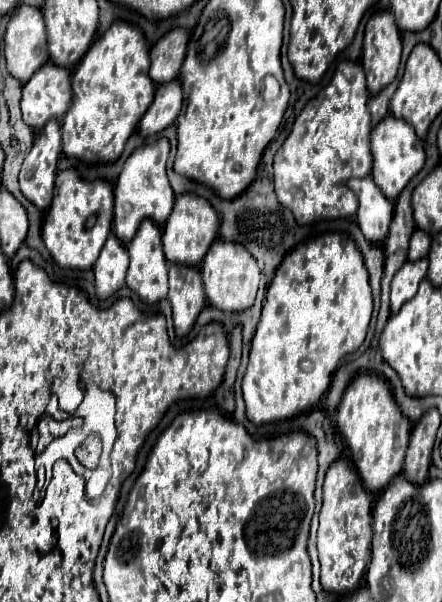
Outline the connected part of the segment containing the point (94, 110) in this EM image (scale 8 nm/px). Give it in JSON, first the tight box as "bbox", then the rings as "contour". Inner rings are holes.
{"bbox":[62,20,154,162],"contour":[[[116,20],[72,74],[72,104],[62,118],[62,152],[84,162],[114,162],[154,98],[148,44],[138,26]]]}

